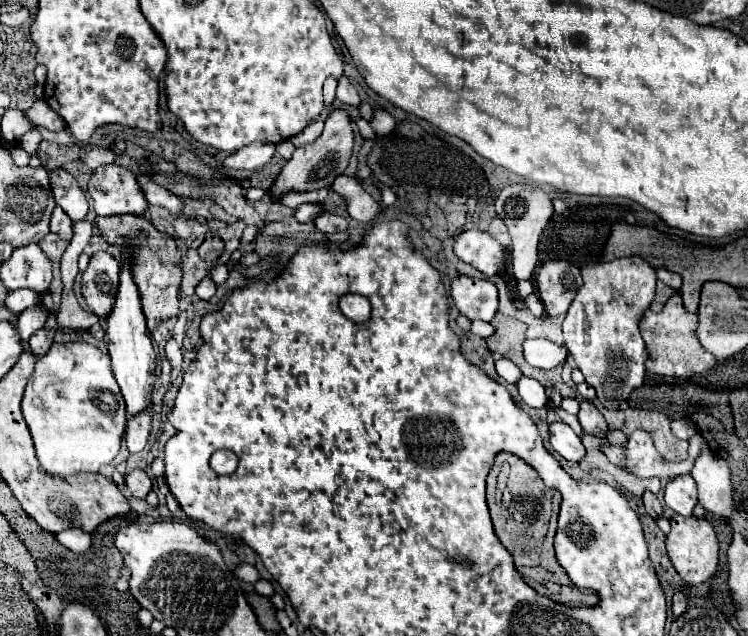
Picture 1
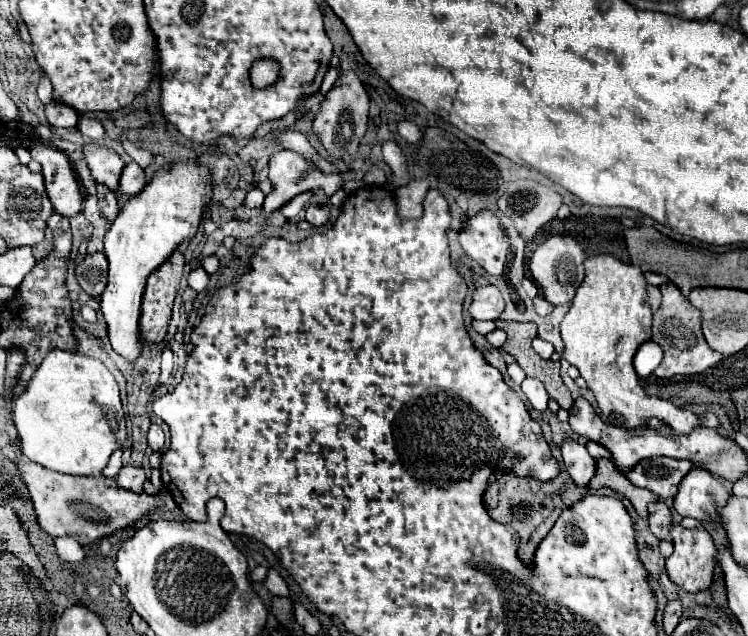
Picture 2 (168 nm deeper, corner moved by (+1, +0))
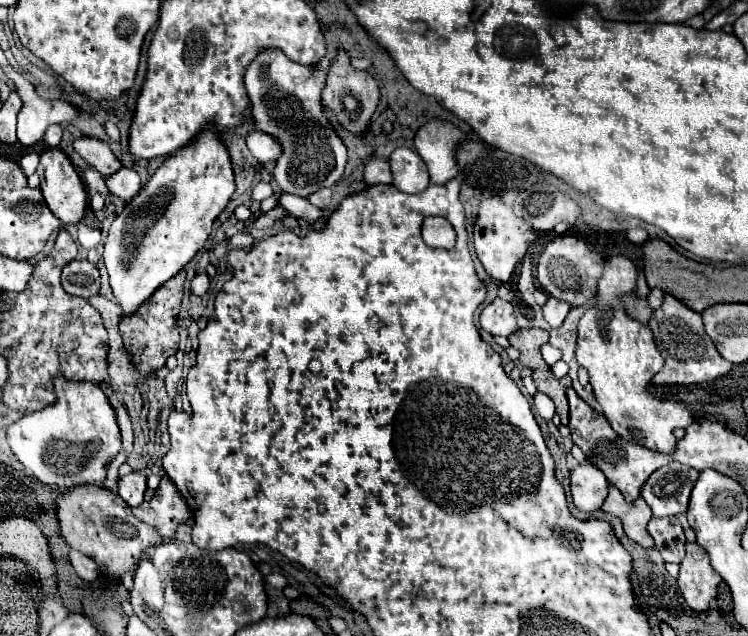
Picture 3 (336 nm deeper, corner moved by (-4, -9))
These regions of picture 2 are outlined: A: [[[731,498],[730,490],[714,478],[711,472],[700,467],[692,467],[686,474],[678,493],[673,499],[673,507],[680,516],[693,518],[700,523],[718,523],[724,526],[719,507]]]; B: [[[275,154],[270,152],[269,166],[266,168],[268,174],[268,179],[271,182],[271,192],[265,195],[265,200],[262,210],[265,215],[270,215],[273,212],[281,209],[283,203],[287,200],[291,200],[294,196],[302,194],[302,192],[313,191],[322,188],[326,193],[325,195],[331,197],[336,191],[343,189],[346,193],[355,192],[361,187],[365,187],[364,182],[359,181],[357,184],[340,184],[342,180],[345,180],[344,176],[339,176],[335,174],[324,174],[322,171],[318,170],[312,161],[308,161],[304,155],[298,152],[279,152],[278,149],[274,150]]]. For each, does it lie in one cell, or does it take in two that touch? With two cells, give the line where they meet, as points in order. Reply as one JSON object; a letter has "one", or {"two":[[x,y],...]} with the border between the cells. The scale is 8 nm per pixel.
{"A":"one","B":"one"}

